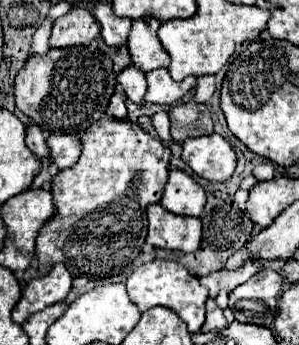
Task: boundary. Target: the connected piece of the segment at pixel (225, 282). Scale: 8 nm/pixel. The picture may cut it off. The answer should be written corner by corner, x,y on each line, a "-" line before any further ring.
248,259
242,267
238,267
238,269
220,269
220,271
214,271
214,273
202,277
200,283
208,287
210,297
216,297
216,293
218,293
220,289
234,289
234,287
238,287
240,283
248,281
256,271
258,271
256,261

